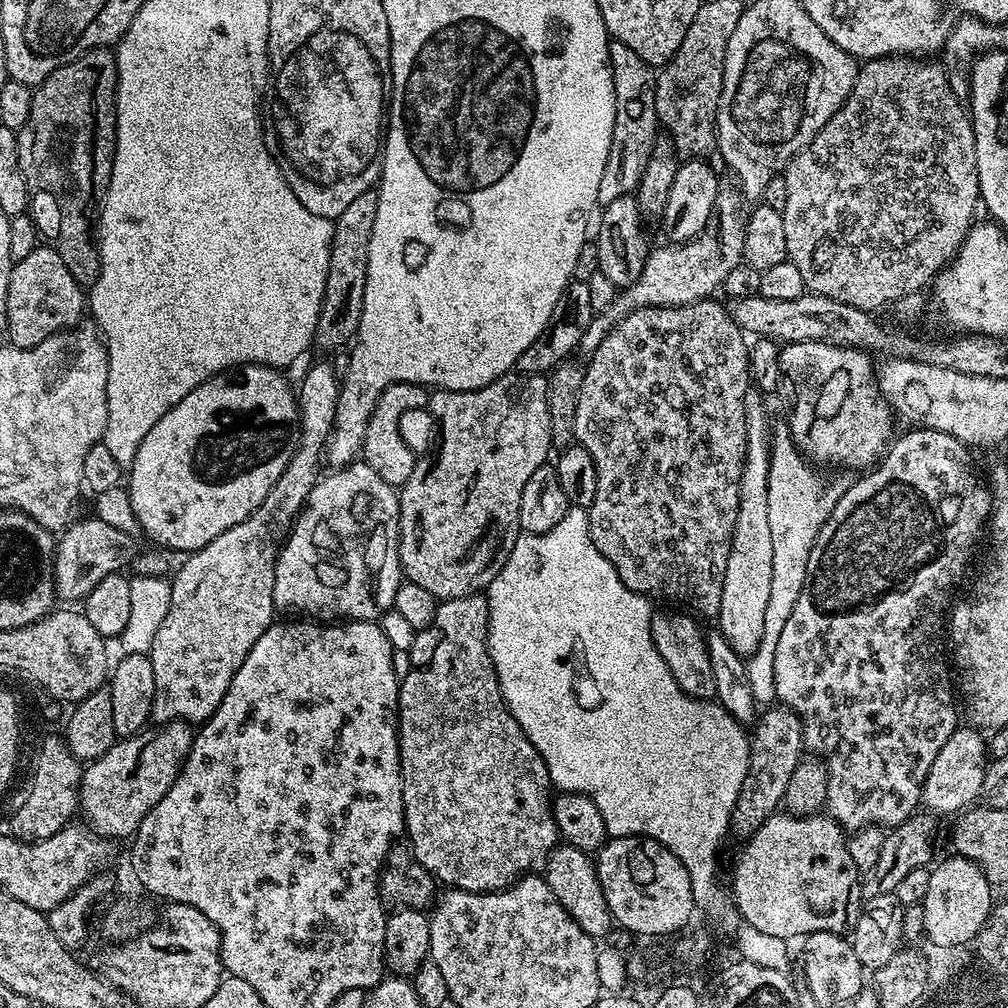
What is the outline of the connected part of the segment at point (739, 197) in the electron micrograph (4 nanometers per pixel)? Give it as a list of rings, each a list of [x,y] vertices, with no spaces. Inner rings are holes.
[[[721,179],[718,186],[716,211],[706,222],[706,226],[692,240],[684,244],[665,243],[665,248],[653,247],[642,266],[642,274],[628,288],[614,298],[608,308],[601,308],[593,315],[586,334],[582,334],[579,351],[591,354],[602,346],[606,334],[618,321],[626,318],[639,308],[677,308],[683,304],[693,304],[707,300],[719,293],[724,286],[726,274],[734,270],[744,260],[744,243],[749,209],[744,208],[746,197],[735,179]],[[728,179],[728,180],[727,180]]]

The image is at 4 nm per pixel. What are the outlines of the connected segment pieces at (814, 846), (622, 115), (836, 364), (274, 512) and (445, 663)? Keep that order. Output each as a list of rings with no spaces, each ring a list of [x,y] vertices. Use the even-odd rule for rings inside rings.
[[[777,814],[766,822],[762,822],[762,826],[758,826],[756,833],[753,836],[747,837],[743,844],[744,849],[741,850],[740,857],[736,860],[736,869],[732,872],[730,896],[736,905],[736,909],[742,914],[742,918],[746,922],[750,922],[750,926],[754,926],[754,930],[762,930],[762,934],[774,934],[774,938],[792,942],[795,941],[795,936],[807,938],[811,932],[839,932],[844,934],[856,923],[862,907],[862,873],[859,868],[854,866],[854,858],[850,858],[845,829],[841,828],[837,820],[832,819],[827,814],[817,814],[814,816]]]
[[[620,40],[609,43],[608,61],[612,67],[616,113],[610,154],[606,158],[606,170],[602,170],[602,182],[598,185],[598,201],[601,205],[614,202],[614,198],[635,193],[646,170],[646,162],[650,162],[650,154],[658,135],[658,117],[654,102],[657,73],[653,65],[638,58],[638,54],[634,54],[634,50],[630,50],[630,46]]]
[[[811,340],[801,344],[788,344],[780,353],[780,375],[792,387],[792,413],[786,417],[788,431],[797,448],[809,461],[820,466],[844,460],[848,468],[868,470],[881,459],[882,453],[893,439],[894,412],[877,384],[873,357],[858,348],[844,348],[826,340]]]
[[[328,364],[309,366],[308,373],[300,380],[300,388],[298,384],[300,445],[290,466],[286,466],[282,478],[278,478],[270,494],[266,494],[264,501],[246,519],[218,534],[218,538],[202,546],[198,552],[191,553],[185,559],[188,561],[177,570],[176,577],[171,577],[170,610],[166,610],[162,626],[158,626],[158,634],[154,634],[154,646],[150,653],[154,666],[152,720],[157,725],[166,726],[171,720],[209,720],[228,693],[234,674],[238,674],[238,666],[246,662],[246,654],[254,650],[254,642],[258,642],[258,638],[262,638],[262,634],[274,622],[275,616],[272,615],[278,612],[274,602],[276,557],[280,554],[282,542],[287,540],[292,531],[297,516],[304,511],[308,496],[321,475],[324,446],[336,425],[334,410],[339,393],[340,376],[337,369],[335,372]]]
[[[484,594],[450,598],[439,601],[435,605],[436,613],[432,621],[417,631],[413,646],[406,652],[408,673],[403,673],[400,680],[400,711],[398,727],[400,730],[400,779],[404,781],[402,802],[404,803],[404,826],[407,843],[412,846],[412,855],[427,872],[441,885],[449,889],[461,888],[464,892],[500,892],[515,884],[525,874],[536,874],[548,863],[548,856],[558,843],[558,833],[552,802],[554,789],[548,777],[546,762],[538,754],[538,750],[526,738],[522,726],[510,714],[504,705],[500,683],[494,670],[494,662],[488,649],[488,597]]]

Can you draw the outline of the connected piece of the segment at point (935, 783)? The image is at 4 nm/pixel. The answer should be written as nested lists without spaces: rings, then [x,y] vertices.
[[[971,726],[957,727],[956,732],[950,734],[946,746],[938,750],[938,758],[934,758],[934,766],[930,766],[930,774],[926,774],[923,807],[932,814],[937,814],[936,812],[959,814],[969,806],[975,805],[982,790],[984,770],[989,763],[990,755],[985,737]]]

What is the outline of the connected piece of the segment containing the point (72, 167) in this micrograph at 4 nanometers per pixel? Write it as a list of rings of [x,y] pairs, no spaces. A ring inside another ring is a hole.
[[[111,47],[83,52],[78,59],[54,70],[54,74],[35,85],[30,118],[16,133],[18,162],[28,183],[32,220],[47,247],[59,254],[62,262],[66,262],[66,270],[70,270],[82,286],[90,286],[100,277],[100,249],[94,225],[104,203],[116,153],[117,82],[116,53]]]

